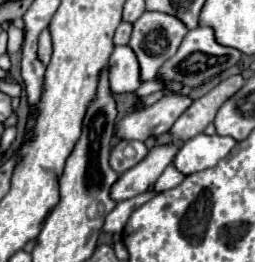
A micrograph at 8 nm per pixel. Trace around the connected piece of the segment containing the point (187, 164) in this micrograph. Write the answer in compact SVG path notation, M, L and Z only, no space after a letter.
M200 133L182 143L174 157L174 165L184 175L204 171L208 167L214 167L220 159L224 159L234 145L236 141L230 137Z

